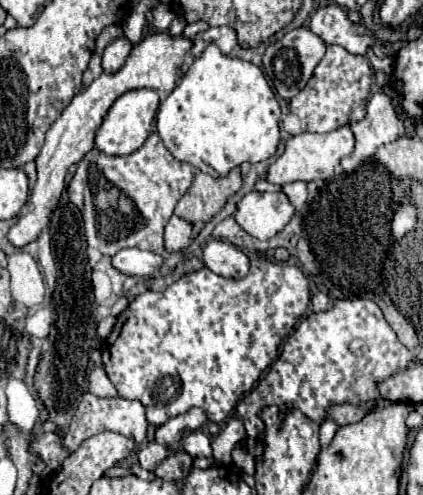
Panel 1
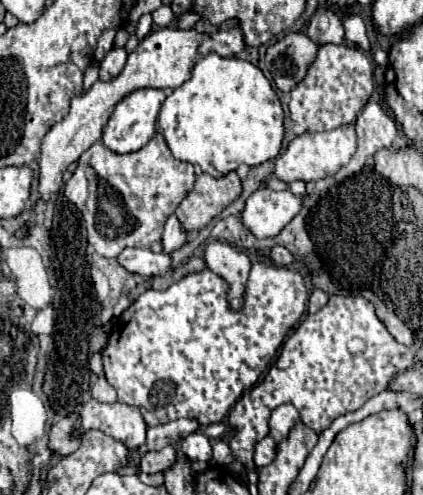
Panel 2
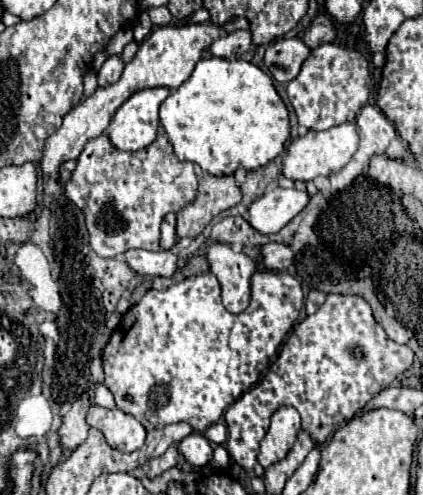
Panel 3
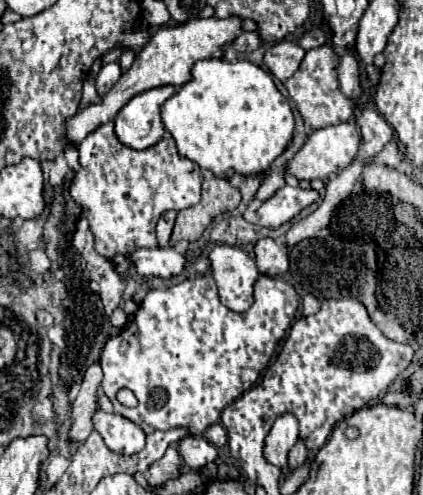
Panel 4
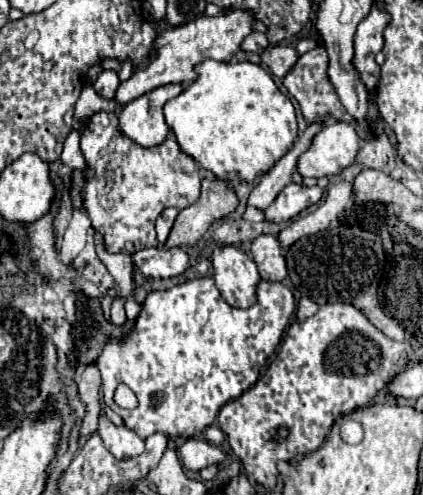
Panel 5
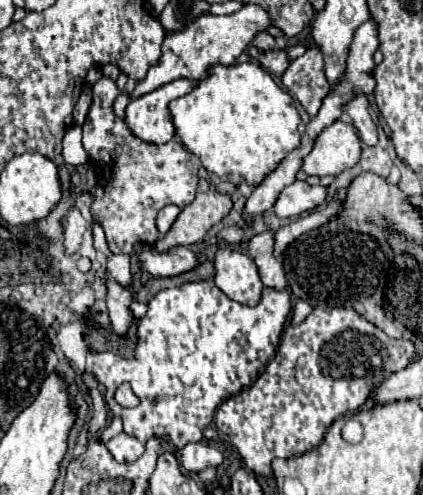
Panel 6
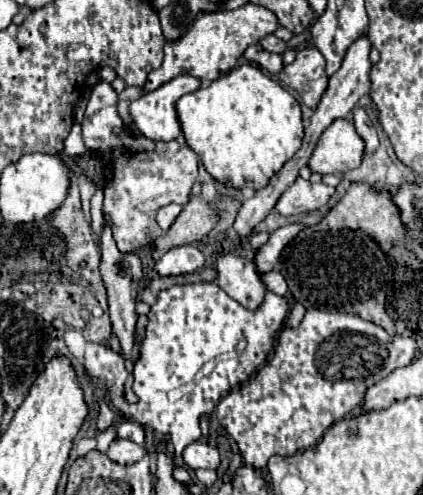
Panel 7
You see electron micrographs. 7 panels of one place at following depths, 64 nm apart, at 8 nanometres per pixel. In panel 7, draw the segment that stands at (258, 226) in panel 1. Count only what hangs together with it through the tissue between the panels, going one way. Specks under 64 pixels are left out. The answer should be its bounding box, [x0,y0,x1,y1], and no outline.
[276,178,334,216]

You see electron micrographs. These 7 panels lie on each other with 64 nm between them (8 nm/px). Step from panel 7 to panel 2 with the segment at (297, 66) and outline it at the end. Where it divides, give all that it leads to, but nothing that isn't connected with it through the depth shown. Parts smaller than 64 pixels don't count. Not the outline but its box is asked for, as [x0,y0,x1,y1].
[290,44,374,132]

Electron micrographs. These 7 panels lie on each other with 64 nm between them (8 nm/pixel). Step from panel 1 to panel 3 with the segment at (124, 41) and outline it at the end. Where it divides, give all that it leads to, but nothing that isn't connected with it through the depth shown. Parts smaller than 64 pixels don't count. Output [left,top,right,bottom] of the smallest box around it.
[98,54,124,86]

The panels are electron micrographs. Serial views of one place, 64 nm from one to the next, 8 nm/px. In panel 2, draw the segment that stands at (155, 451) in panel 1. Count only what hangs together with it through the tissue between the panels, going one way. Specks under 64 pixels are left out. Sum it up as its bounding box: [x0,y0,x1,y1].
[140,446,176,474]

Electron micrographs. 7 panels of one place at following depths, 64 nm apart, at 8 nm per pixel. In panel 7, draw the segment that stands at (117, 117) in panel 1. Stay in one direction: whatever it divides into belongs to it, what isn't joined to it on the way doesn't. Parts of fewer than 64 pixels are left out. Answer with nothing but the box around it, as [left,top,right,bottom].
[130,76,200,142]

